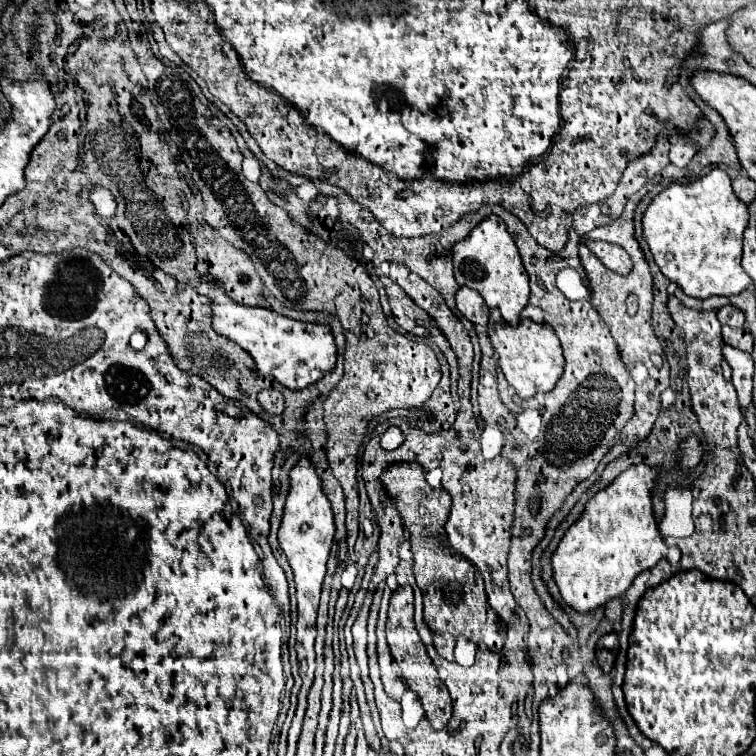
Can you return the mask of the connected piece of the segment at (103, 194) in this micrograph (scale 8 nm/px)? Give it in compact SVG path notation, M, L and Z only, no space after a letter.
M101 186L93 188L91 190L91 202L95 204L95 208L97 208L97 212L101 216L113 216L113 212L115 212L115 198L111 196L111 192L107 188L101 188Z

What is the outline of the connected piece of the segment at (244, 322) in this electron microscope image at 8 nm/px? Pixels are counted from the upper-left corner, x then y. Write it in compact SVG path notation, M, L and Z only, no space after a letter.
M201 284L197 288L199 294L205 294L213 300L213 328L215 332L227 336L229 340L237 342L243 350L251 354L255 360L255 366L261 374L275 378L287 388L305 388L313 382L317 382L327 370L335 366L335 340L329 328L317 326L317 324L305 324L291 320L287 316L281 316L273 310L265 308L245 308L237 302L233 302L223 288Z

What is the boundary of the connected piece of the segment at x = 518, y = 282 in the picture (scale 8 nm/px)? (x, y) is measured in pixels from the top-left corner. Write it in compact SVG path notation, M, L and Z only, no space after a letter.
M495 214L487 216L469 232L467 238L455 242L451 252L457 284L477 290L489 308L499 308L507 324L517 326L519 314L529 302L529 276L521 264L519 250L509 236L505 222Z

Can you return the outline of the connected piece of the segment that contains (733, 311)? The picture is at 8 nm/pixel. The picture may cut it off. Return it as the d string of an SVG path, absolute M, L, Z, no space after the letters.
M731 304L719 308L719 310L717 310L717 318L719 318L721 324L727 324L727 326L731 326L731 328L743 328L743 324L745 324L743 312L741 312L739 308L731 306Z

